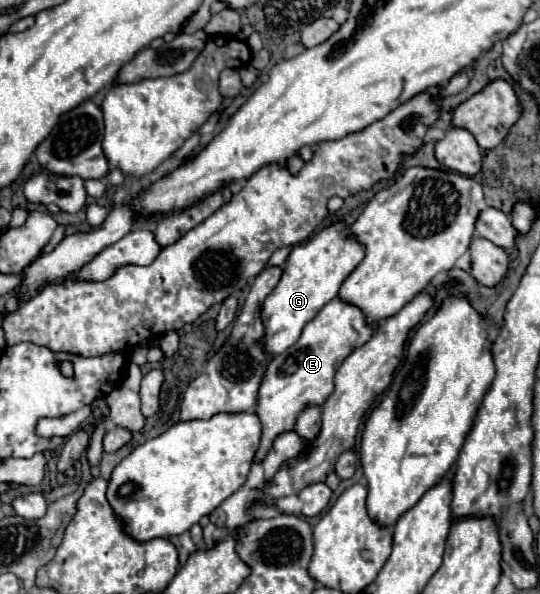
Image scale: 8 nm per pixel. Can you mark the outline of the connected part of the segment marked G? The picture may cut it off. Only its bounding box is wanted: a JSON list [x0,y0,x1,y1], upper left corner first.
[260,222,364,356]

